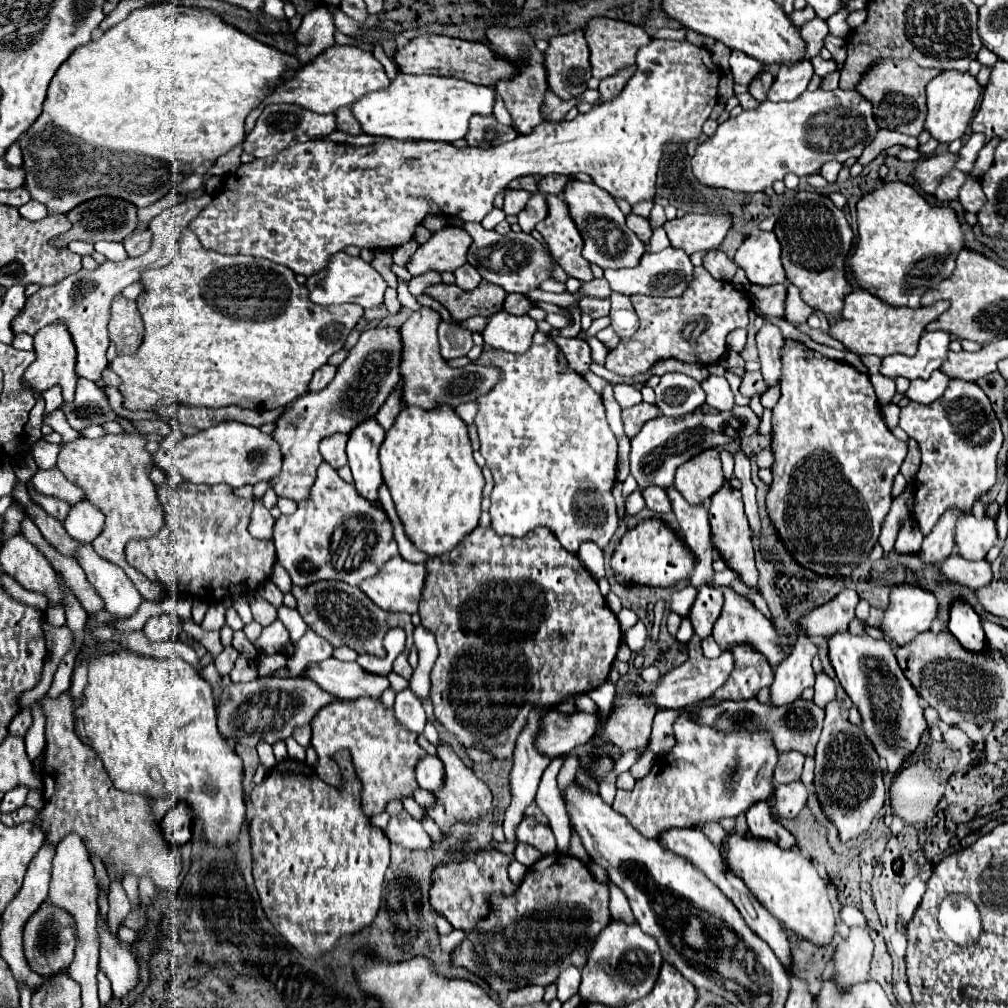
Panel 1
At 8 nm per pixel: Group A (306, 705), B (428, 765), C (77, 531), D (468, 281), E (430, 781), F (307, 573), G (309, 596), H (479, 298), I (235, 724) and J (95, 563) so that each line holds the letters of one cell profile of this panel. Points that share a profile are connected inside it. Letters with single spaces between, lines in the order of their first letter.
A I
B E
C
D
F
G
H
J

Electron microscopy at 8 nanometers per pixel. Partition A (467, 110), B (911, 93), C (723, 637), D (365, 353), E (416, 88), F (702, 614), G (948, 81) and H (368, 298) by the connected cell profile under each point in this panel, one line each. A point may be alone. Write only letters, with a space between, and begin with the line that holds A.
A E
B
C
D
F
G
H

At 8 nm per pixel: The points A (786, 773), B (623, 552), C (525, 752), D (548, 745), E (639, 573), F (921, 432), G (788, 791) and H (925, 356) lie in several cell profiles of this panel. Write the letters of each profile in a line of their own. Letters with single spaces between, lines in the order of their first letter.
A
B E
C
D
F
G
H

